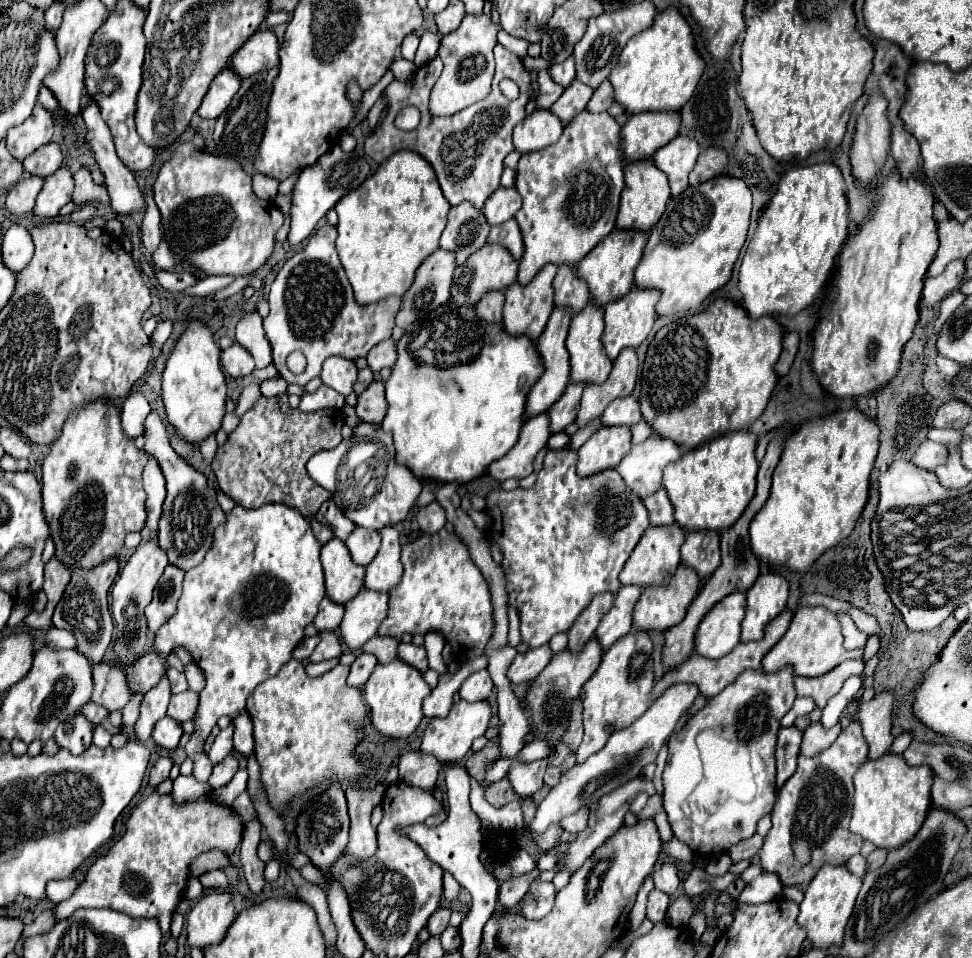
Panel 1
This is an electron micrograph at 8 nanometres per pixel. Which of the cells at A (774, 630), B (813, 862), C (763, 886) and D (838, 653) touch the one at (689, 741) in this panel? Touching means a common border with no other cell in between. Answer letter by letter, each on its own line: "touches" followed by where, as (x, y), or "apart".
A: touches (734, 679)
B: touches (774, 802)
C: apart
D: touches (780, 668)

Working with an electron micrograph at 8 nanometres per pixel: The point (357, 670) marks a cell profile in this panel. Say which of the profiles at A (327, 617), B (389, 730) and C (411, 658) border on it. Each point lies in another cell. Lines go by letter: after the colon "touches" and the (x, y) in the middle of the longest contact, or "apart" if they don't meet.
A: apart
B: touches (370, 675)
C: apart

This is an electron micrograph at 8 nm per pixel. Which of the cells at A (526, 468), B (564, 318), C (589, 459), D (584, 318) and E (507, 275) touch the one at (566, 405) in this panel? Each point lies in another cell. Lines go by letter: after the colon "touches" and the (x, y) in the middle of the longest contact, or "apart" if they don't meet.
A: touches (549, 422)
B: touches (559, 397)
C: apart
D: touches (578, 381)
E: apart

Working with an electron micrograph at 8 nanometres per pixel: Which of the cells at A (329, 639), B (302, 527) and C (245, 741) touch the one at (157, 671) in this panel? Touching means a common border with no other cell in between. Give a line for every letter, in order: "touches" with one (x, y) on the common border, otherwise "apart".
A: apart
B: touches (158, 654)
C: apart

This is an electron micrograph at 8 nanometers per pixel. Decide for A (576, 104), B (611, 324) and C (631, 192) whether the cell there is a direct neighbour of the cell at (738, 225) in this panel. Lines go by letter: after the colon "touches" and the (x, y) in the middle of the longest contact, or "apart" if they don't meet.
A: apart
B: touches (651, 288)
C: touches (660, 216)

